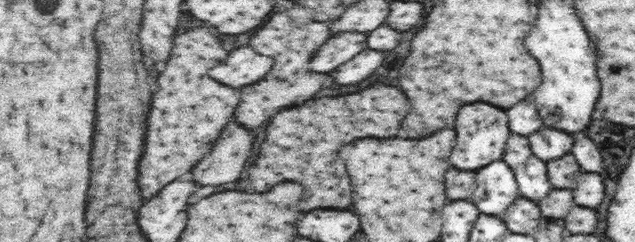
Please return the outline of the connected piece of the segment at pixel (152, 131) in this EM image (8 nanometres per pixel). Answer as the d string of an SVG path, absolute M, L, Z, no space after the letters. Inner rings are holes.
M207 29L187 31L173 41L169 61L161 75L157 77L157 91L151 95L151 111L147 119L145 133L145 151L139 161L140 194L145 201L157 195L167 183L191 171L191 167L211 151L211 143L219 137L219 131L225 123L231 121L231 115L241 101L241 93L213 81L207 71L223 61L227 51ZM221 97L227 97L221 101ZM207 117L207 121L203 121Z

